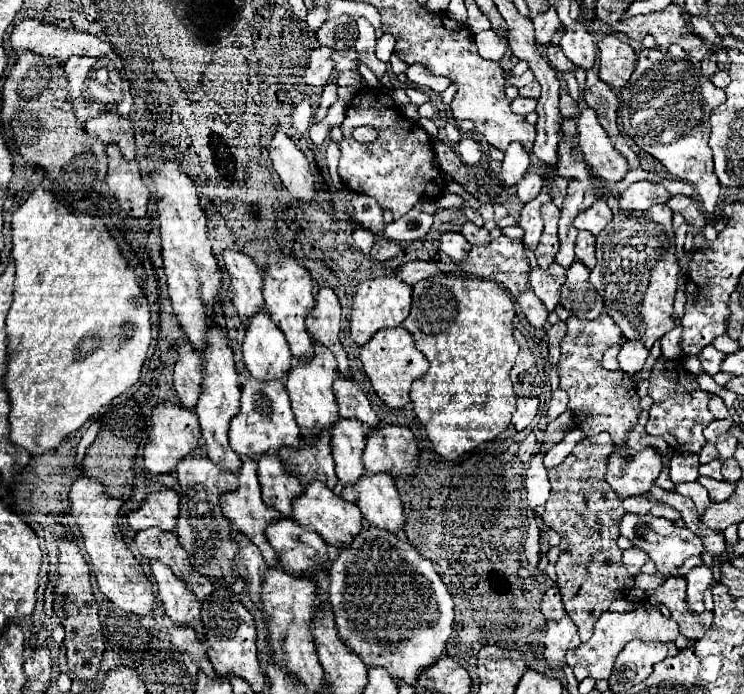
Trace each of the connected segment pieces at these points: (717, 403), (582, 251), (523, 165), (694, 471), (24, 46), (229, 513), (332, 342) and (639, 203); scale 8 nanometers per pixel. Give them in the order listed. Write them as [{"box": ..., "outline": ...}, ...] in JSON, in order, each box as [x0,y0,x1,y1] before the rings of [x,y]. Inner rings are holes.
[{"box":[710,394,728,418],"outline":[[[716,394],[710,396],[710,412],[714,414],[714,418],[726,418],[728,416],[728,408],[726,408],[724,400]]]},{"box":[576,230,596,268],"outline":[[[580,230],[578,238],[576,238],[576,258],[586,266],[586,268],[594,268],[596,264],[596,256],[594,256],[594,236],[588,230]]]},{"box":[500,142,530,186],"outline":[[[512,142],[512,144],[506,148],[506,152],[504,152],[500,178],[504,180],[504,184],[516,186],[516,184],[524,178],[528,166],[530,166],[530,158],[528,158],[528,154],[524,152],[522,144],[520,144],[520,142]]]},{"box":[670,454,698,484],"outline":[[[674,454],[670,462],[670,480],[674,484],[680,482],[694,482],[698,478],[698,454]]]},{"box":[10,20,112,64],"outline":[[[24,20],[18,26],[14,26],[14,30],[10,34],[10,44],[12,44],[12,50],[28,50],[38,56],[54,58],[54,60],[58,60],[58,64],[64,64],[70,56],[104,56],[112,50],[112,44],[108,44],[92,34],[64,30],[54,24],[42,24],[40,20]]]},{"box":[220,458,282,564],"outline":[[[246,458],[246,460],[242,462],[240,470],[236,472],[236,476],[238,476],[238,488],[232,490],[232,492],[224,492],[224,494],[220,496],[220,506],[222,506],[224,516],[230,520],[230,524],[232,524],[236,530],[248,534],[248,538],[260,548],[260,552],[262,552],[266,564],[278,564],[276,554],[272,552],[272,546],[268,544],[268,540],[266,540],[266,536],[264,536],[264,528],[268,526],[268,520],[276,520],[276,516],[282,516],[282,514],[280,514],[276,508],[270,508],[270,506],[264,504],[262,494],[260,494],[260,482],[258,482],[256,468],[258,468],[258,462],[256,462],[254,458]]]},{"box":[306,284,350,376],"outline":[[[322,284],[316,292],[316,306],[306,318],[306,330],[308,334],[330,348],[338,360],[338,372],[344,376],[350,376],[348,358],[340,344],[340,322],[342,322],[342,306],[338,302],[338,296],[330,284]]]},{"box":[618,182,670,210],"outline":[[[634,182],[618,200],[622,210],[648,210],[654,204],[664,204],[670,194],[654,182]]]}]

